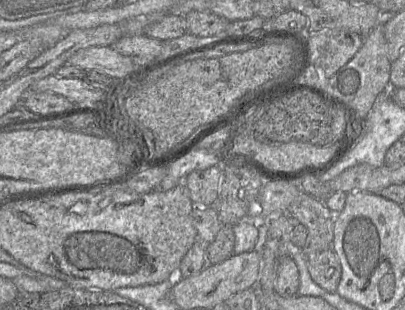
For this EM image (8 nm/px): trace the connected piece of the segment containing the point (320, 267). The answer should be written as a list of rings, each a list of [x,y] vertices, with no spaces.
[[[328,249],[305,256],[313,281],[328,292],[337,292],[342,267],[336,253],[332,249]]]

